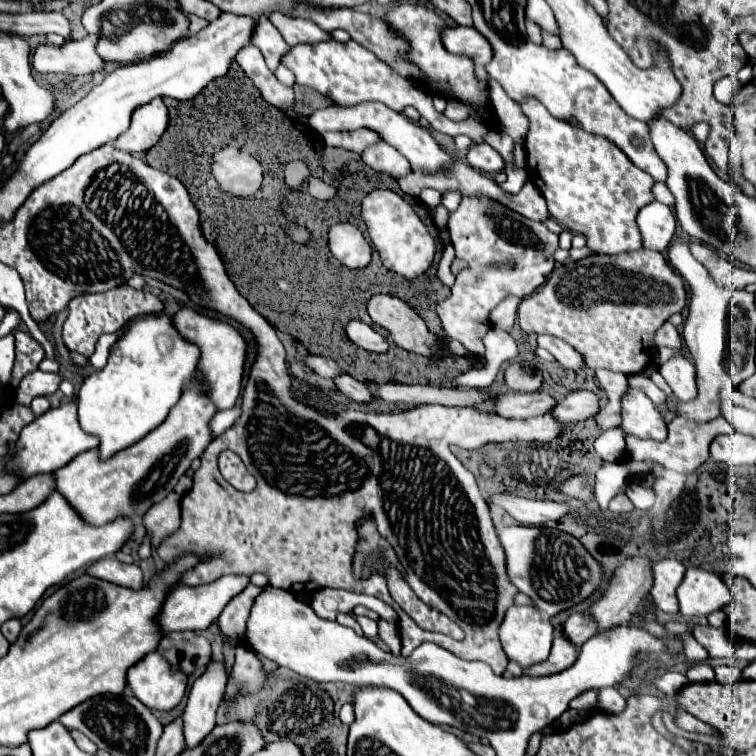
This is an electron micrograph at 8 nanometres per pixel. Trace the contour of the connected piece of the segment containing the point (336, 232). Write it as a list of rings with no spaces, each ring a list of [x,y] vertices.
[[[347,222],[331,226],[329,248],[333,256],[347,268],[365,268],[372,257],[371,245],[361,230]]]

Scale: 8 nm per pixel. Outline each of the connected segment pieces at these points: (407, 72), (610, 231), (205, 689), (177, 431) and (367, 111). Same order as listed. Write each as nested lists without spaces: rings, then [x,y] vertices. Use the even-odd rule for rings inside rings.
[[[297,8],[297,18],[307,18],[307,20],[313,20],[315,24],[319,24],[323,30],[327,32],[333,32],[337,28],[343,28],[351,34],[351,38],[355,42],[359,42],[361,46],[365,46],[367,50],[371,50],[377,58],[381,58],[393,72],[401,74],[403,78],[411,78],[411,80],[423,80],[423,74],[421,70],[417,70],[417,66],[413,66],[413,62],[407,60],[407,52],[409,52],[409,42],[405,40],[405,36],[401,36],[401,32],[393,30],[383,18],[373,18],[369,14],[363,14],[363,12],[355,12],[355,10],[349,10],[349,8],[339,8],[339,10],[313,10],[313,8],[307,8],[303,10]]]
[[[535,98],[521,104],[529,118],[529,134],[525,138],[527,174],[547,200],[549,214],[573,232],[587,238],[587,248],[595,254],[621,254],[641,248],[641,232],[637,214],[653,198],[653,176],[633,166],[617,146],[607,138],[589,134],[565,120],[553,118]]]
[[[209,664],[205,674],[193,682],[189,700],[183,712],[185,750],[201,744],[215,726],[215,712],[225,692],[227,674],[223,664]]]
[[[197,370],[195,376],[185,384],[181,400],[171,408],[167,420],[161,426],[107,460],[99,458],[97,448],[75,456],[65,468],[55,472],[57,490],[61,490],[61,494],[69,498],[73,508],[85,518],[85,522],[93,526],[107,524],[117,516],[143,516],[145,510],[173,492],[173,486],[187,472],[191,462],[199,458],[211,444],[213,436],[209,422],[217,408],[213,406],[209,392],[209,384]]]
[[[363,102],[359,106],[353,108],[325,108],[325,110],[317,110],[313,112],[305,124],[309,128],[313,128],[315,132],[323,132],[323,130],[359,130],[359,128],[369,128],[373,132],[377,132],[387,144],[395,146],[409,162],[413,170],[429,170],[435,172],[441,166],[447,166],[453,162],[453,158],[441,150],[437,146],[437,142],[431,138],[431,134],[417,126],[415,122],[411,122],[409,118],[405,118],[401,112],[391,110],[389,106],[381,104],[381,102]]]

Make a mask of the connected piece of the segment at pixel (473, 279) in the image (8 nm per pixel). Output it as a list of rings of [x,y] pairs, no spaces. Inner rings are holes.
[[[463,198],[459,208],[449,212],[447,230],[456,257],[467,261],[468,267],[456,276],[451,296],[437,304],[437,314],[447,336],[481,356],[483,336],[491,328],[489,312],[505,296],[529,296],[545,284],[555,266],[551,256],[559,248],[559,238],[545,224],[533,222],[489,198]],[[493,262],[499,262],[499,268],[487,268]]]

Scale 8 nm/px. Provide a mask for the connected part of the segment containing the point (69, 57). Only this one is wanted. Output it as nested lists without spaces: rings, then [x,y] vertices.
[[[91,34],[81,40],[69,40],[63,46],[45,44],[33,54],[37,72],[57,72],[67,76],[87,76],[105,70],[105,60],[95,52],[97,38]]]

